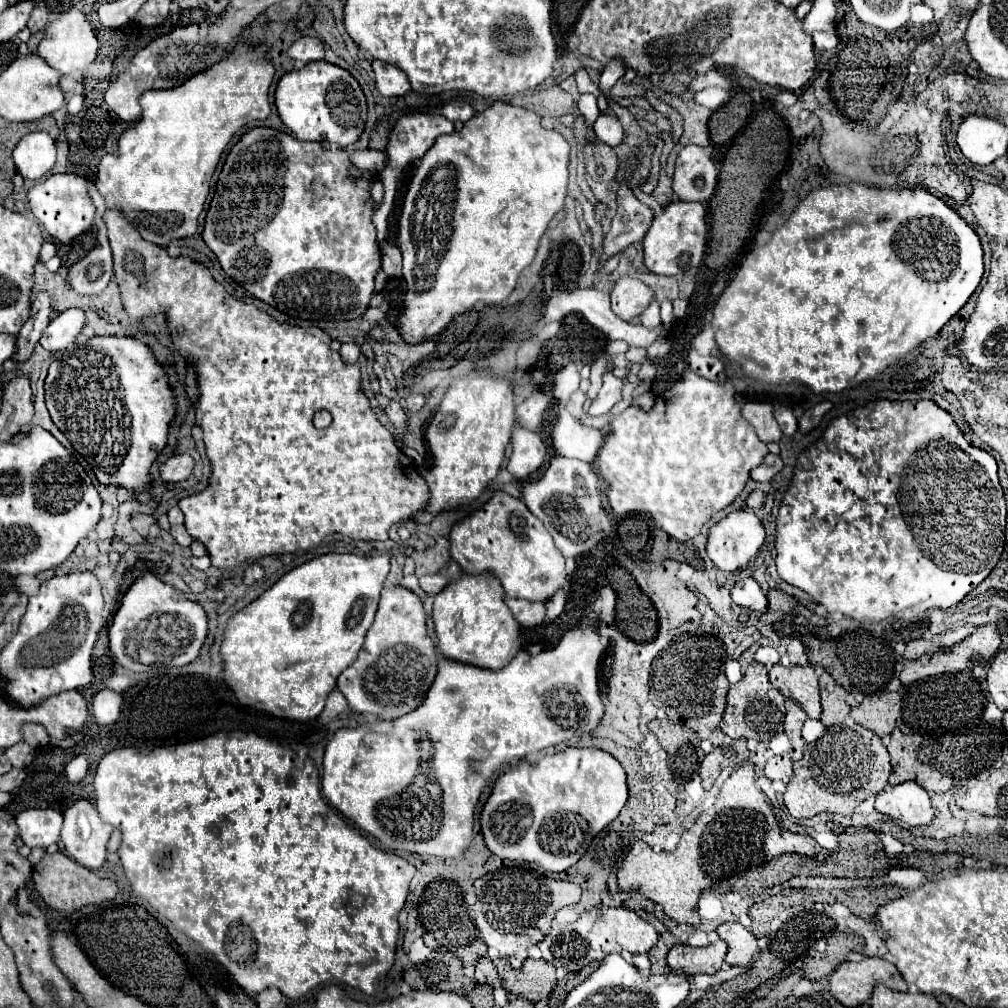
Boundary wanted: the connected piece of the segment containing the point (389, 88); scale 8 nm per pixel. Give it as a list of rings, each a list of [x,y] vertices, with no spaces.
[[[373,62],[375,70],[375,82],[381,96],[403,96],[411,90],[409,80],[405,78],[403,70],[397,70],[397,66],[389,66],[387,62]]]

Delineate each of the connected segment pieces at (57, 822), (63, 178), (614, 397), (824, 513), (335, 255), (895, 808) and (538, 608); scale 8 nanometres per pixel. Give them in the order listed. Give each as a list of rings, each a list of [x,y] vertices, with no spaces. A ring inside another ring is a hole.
[[[29,808],[17,814],[19,836],[29,848],[41,846],[47,848],[53,842],[59,842],[59,832],[63,824],[63,814],[53,808]]]
[[[51,174],[45,182],[33,186],[29,196],[31,212],[45,226],[45,230],[59,242],[71,242],[75,236],[87,232],[93,226],[95,204],[87,192],[89,180],[79,174]]]
[[[609,366],[607,372],[603,374],[603,386],[599,390],[599,396],[589,406],[589,414],[591,416],[607,414],[621,400],[621,388],[623,388],[623,382],[617,380],[617,376],[613,374],[613,366]]]
[[[877,400],[869,402],[863,408],[855,408],[849,414],[837,416],[823,432],[823,436],[813,442],[807,450],[803,450],[793,468],[793,478],[783,494],[779,514],[777,514],[777,572],[779,576],[807,594],[813,596],[815,602],[827,608],[827,612],[841,612],[861,622],[879,622],[889,616],[913,620],[931,608],[947,610],[953,604],[961,602],[979,582],[983,582],[993,566],[999,562],[1005,540],[1005,498],[1003,488],[997,478],[997,462],[995,458],[969,444],[963,432],[953,422],[953,416],[937,406],[933,400],[917,400],[917,402],[893,402],[893,400]]]
[[[257,126],[247,130],[239,142],[231,148],[227,154],[227,160],[223,164],[223,170],[217,180],[215,196],[211,200],[207,218],[205,218],[205,230],[203,230],[203,240],[211,248],[211,252],[217,256],[221,268],[225,270],[227,276],[231,276],[237,284],[241,284],[249,294],[255,298],[263,300],[265,304],[287,312],[297,318],[307,318],[307,320],[353,320],[359,318],[373,296],[373,280],[375,274],[381,270],[381,252],[379,252],[379,242],[377,242],[377,230],[373,224],[373,214],[377,204],[371,198],[371,184],[373,184],[373,174],[369,176],[367,172],[359,170],[359,178],[351,176],[353,162],[347,154],[345,148],[339,146],[327,146],[323,142],[301,142],[295,136],[287,132],[279,132],[275,128],[265,128]]]
[[[913,780],[897,786],[887,786],[883,792],[875,796],[875,808],[881,814],[901,820],[909,826],[929,824],[933,820],[929,794]]]
[[[507,595],[504,600],[522,627],[530,628],[543,622],[546,612],[545,603],[514,599]]]

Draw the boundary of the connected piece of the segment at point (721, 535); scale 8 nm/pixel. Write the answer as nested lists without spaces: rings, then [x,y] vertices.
[[[741,508],[741,510],[733,510],[729,512],[723,520],[719,520],[717,524],[713,524],[709,528],[709,536],[707,536],[707,556],[711,558],[711,562],[725,572],[735,572],[739,568],[745,568],[747,562],[759,552],[759,548],[763,546],[765,540],[765,530],[761,520],[749,510],[749,508]]]

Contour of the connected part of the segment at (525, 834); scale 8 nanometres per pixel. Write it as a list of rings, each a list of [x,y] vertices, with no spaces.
[[[565,748],[557,754],[541,756],[533,766],[529,760],[521,760],[517,766],[503,772],[483,808],[481,828],[487,848],[499,858],[533,862],[547,872],[563,872],[573,866],[591,846],[587,844],[587,836],[593,838],[607,824],[611,824],[619,816],[625,802],[625,770],[615,756],[599,748]]]

